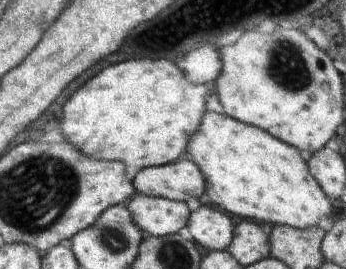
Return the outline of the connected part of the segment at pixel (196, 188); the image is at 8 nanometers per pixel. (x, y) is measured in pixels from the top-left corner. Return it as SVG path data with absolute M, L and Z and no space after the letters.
M186 156L165 164L143 168L135 174L133 186L138 194L163 197L187 202L189 198L201 198L205 192L205 177L199 166Z

